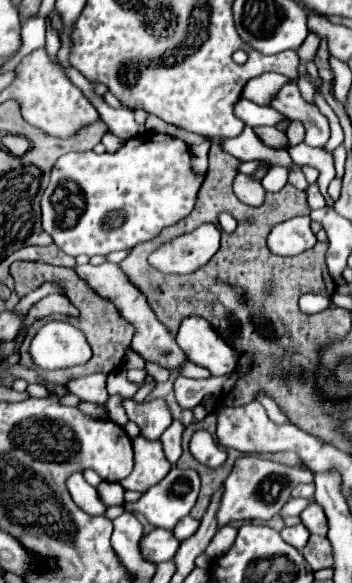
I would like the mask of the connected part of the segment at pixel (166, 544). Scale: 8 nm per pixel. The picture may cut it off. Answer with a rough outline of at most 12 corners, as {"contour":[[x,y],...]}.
{"contour":[[155,528],[139,542],[141,556],[153,564],[171,560],[179,540]]}

